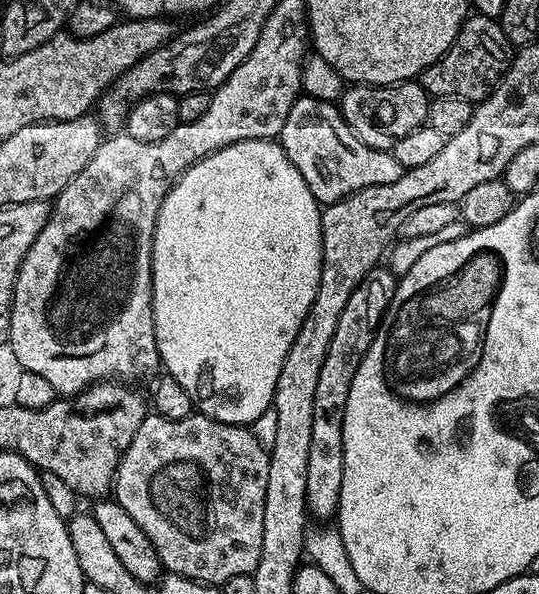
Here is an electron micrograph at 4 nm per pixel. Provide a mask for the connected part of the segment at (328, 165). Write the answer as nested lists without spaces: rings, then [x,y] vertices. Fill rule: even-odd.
[[[307,95],[297,97],[294,107],[290,107],[290,115],[286,115],[286,123],[282,123],[278,140],[321,206],[332,205],[366,187],[398,183],[404,173],[391,151],[362,143],[358,135],[350,131],[339,108],[330,101]]]

